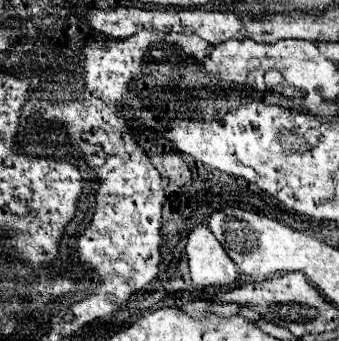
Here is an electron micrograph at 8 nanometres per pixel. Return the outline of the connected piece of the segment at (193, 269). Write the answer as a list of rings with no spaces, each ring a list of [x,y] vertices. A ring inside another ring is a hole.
[[[198,224],[188,232],[186,254],[192,282],[198,288],[220,288],[232,284],[238,276],[236,264],[228,260],[228,254],[206,224]]]

